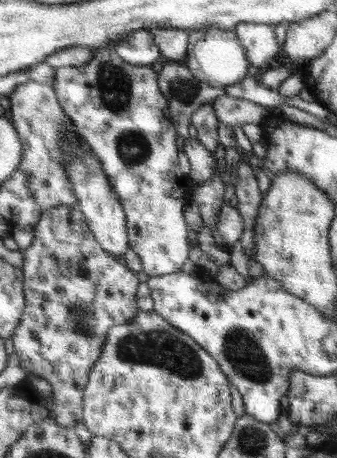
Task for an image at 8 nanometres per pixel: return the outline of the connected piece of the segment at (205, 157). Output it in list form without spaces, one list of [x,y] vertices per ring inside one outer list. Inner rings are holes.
[[[189,137],[180,144],[180,148],[187,155],[190,163],[191,173],[187,179],[194,185],[211,180],[213,170],[215,170],[214,153],[203,147],[198,138]]]

